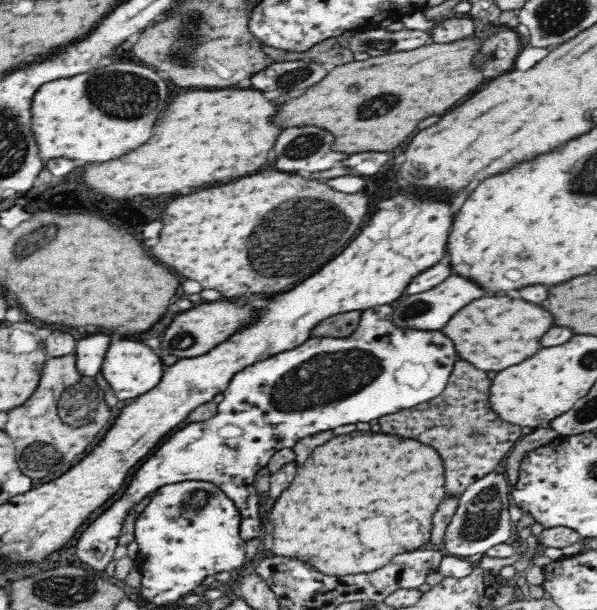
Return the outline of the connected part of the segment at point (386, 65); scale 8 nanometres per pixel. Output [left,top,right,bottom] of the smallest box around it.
[273,35,485,153]

